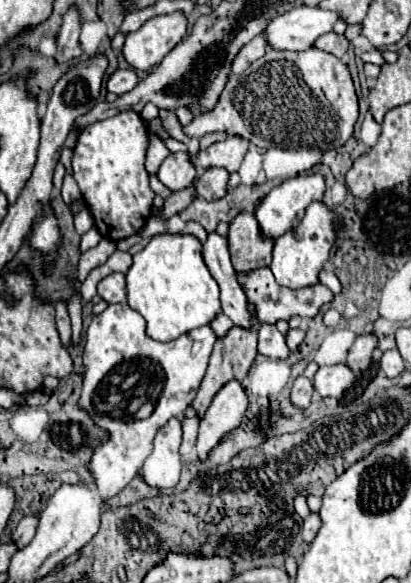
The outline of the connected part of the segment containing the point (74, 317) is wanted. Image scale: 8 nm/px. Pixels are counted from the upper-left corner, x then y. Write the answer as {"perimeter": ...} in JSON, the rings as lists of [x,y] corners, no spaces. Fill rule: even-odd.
{"perimeter":[[[73,295],[69,301],[69,317],[71,317],[71,327],[73,327],[73,343],[79,343],[79,335],[81,335],[81,303],[79,303],[79,295]]]}

